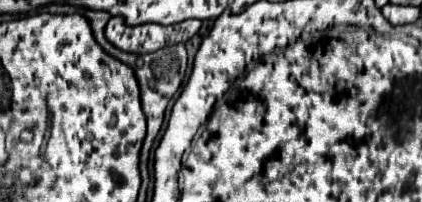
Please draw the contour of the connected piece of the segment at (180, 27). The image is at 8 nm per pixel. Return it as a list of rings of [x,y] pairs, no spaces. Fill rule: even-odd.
[[[111,17],[105,27],[105,37],[121,51],[143,55],[143,53],[153,53],[167,45],[185,43],[199,31],[199,27],[201,21],[197,19],[181,21],[173,27],[165,27],[157,23],[129,27],[123,17]]]

